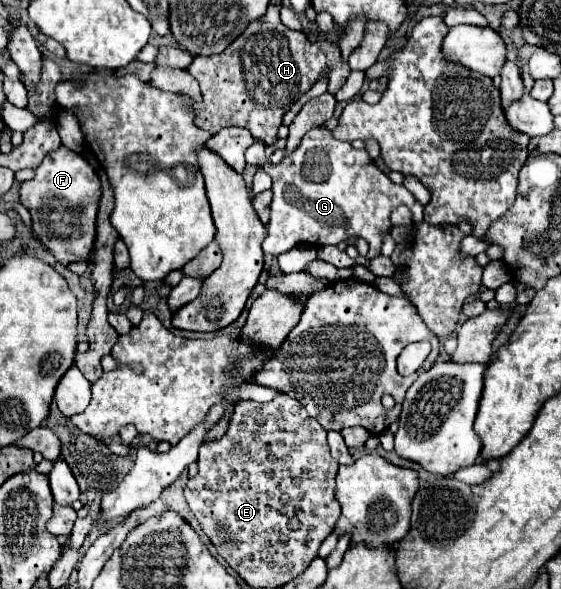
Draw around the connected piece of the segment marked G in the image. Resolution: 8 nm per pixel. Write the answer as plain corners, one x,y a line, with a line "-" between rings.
319,125
307,131
299,143
299,147
289,153
281,163
265,163
263,169
273,179
273,201
271,201
271,221
267,225
267,237
263,241
263,251
269,255
281,255
291,251
297,245
337,245
349,237
363,237
371,245
371,257
381,255
383,237
391,231
391,211
397,205
407,205
413,211
413,219
417,223
423,221
423,205
415,201
415,197
403,187
395,185
369,157
367,151
355,149
349,141
337,139
327,127

